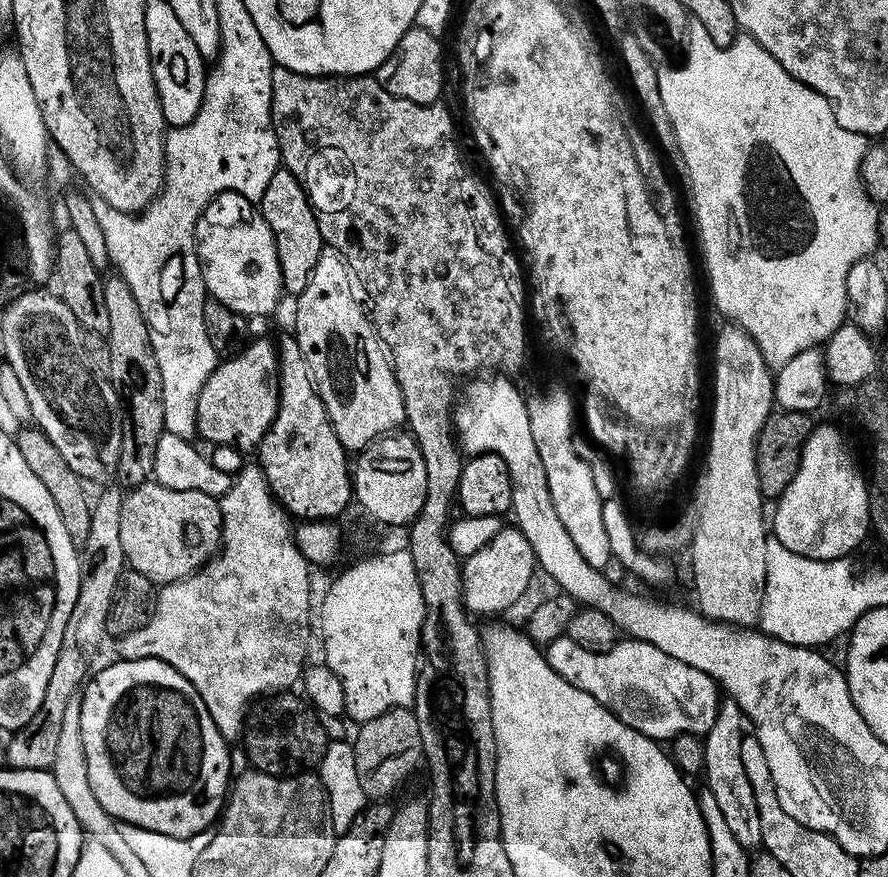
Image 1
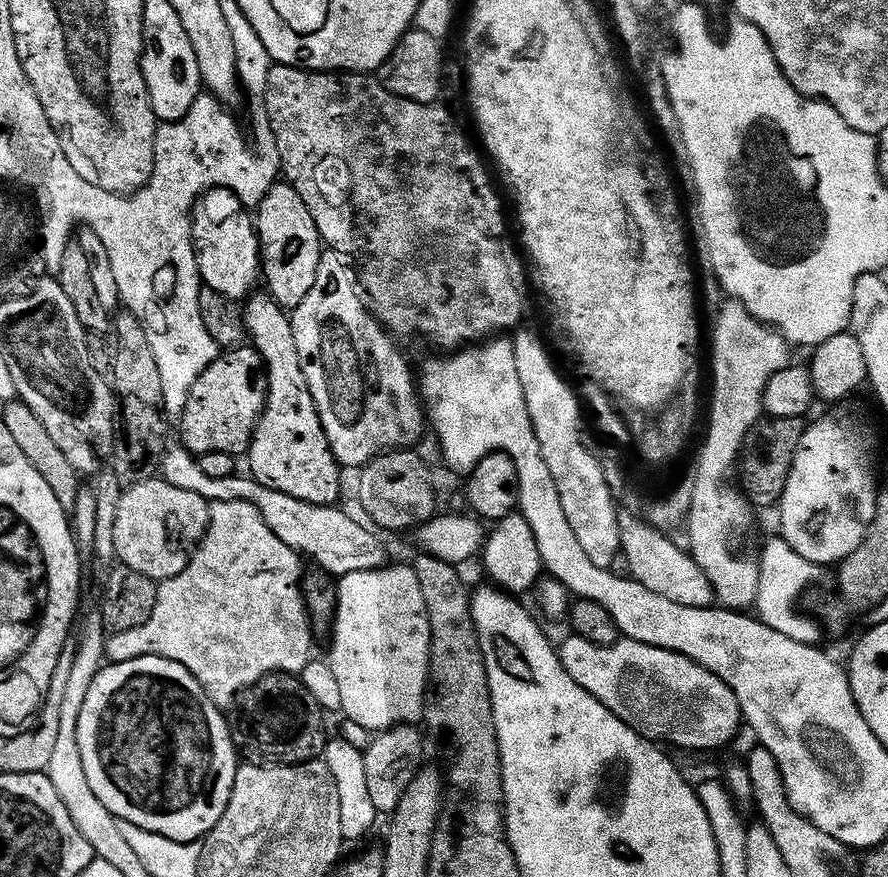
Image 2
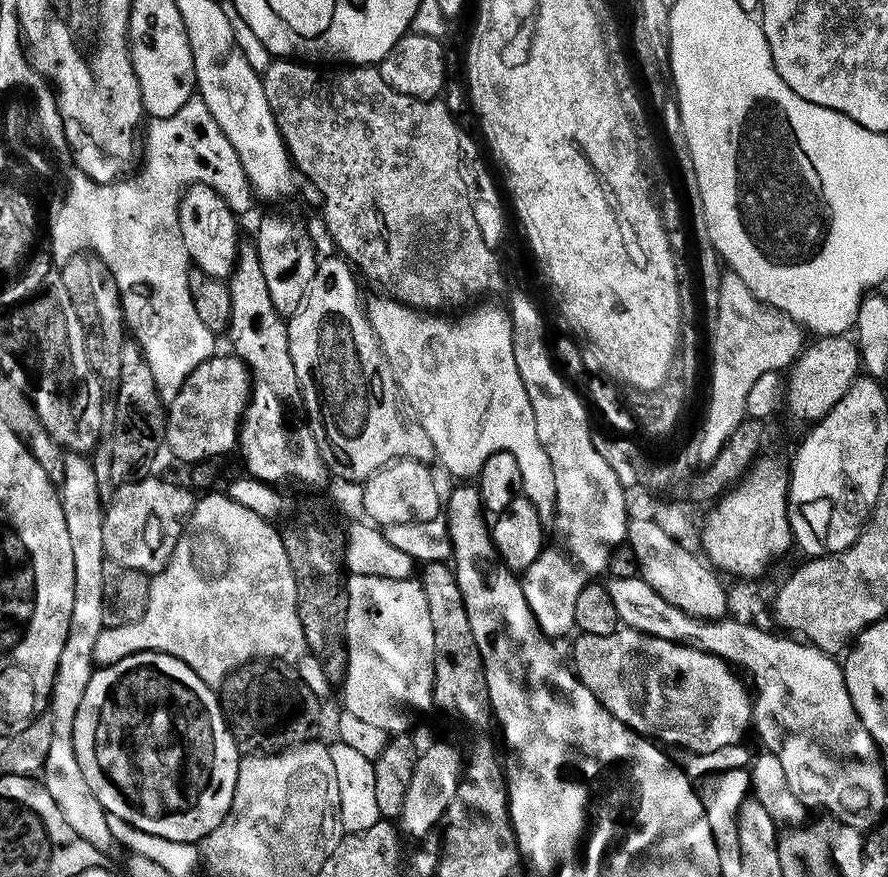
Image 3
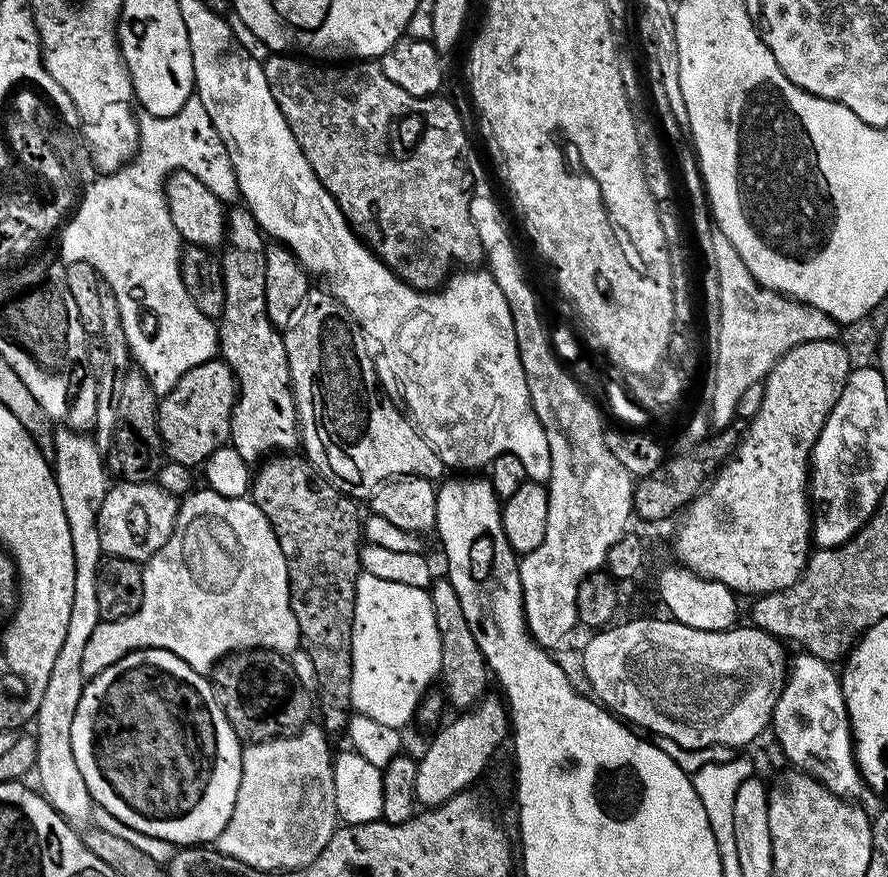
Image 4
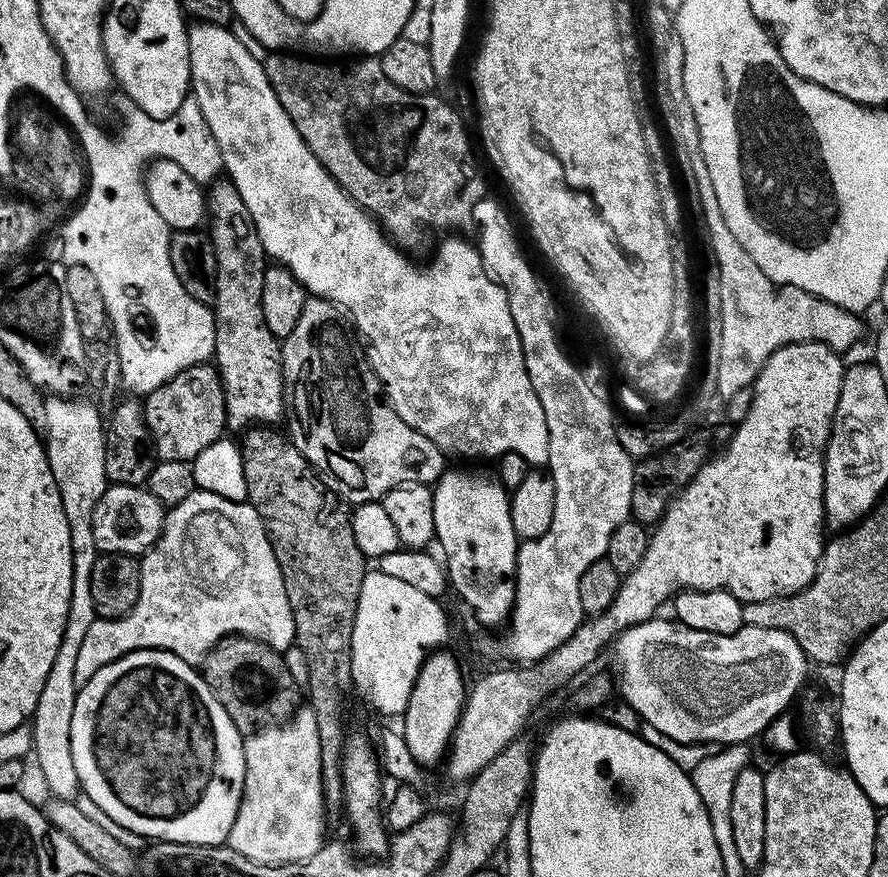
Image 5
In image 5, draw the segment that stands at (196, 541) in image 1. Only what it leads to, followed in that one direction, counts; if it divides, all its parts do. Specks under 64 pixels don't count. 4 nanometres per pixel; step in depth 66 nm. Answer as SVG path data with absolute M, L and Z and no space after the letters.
M114 484L104 489L98 506L94 506L92 529L94 542L100 552L121 552L139 557L148 551L164 529L166 507L147 487Z

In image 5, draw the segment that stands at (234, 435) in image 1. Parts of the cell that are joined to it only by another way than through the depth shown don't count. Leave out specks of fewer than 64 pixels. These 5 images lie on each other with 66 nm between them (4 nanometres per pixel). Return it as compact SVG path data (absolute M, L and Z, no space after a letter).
M211 363L195 364L182 374L170 378L158 390L149 392L142 400L144 406L144 425L152 435L154 451L161 461L195 460L206 446L218 442L225 435L226 406L224 405L224 387L220 373Z

